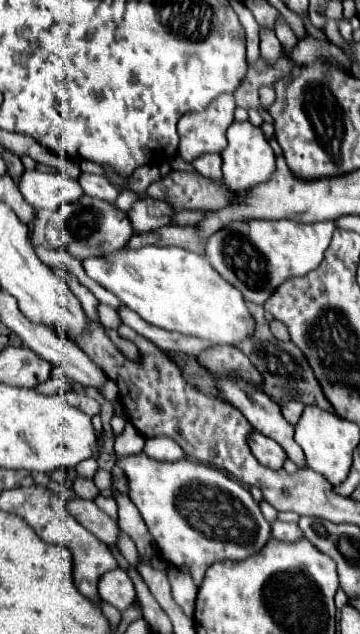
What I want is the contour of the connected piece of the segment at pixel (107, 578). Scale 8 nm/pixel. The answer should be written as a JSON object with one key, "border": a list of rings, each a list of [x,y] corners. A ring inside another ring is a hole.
{"border":[[[121,569],[109,571],[99,581],[99,595],[109,605],[117,607],[121,613],[135,603],[135,587],[129,575]]]}

